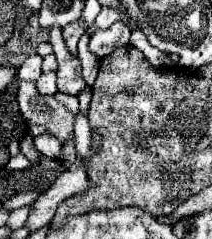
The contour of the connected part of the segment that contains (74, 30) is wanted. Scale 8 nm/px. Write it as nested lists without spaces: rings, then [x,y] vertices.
[[[75,21],[75,23],[69,23],[65,29],[63,29],[63,39],[65,39],[65,45],[67,45],[67,49],[73,53],[73,55],[77,55],[77,41],[79,41],[79,37],[85,33],[85,29]]]

